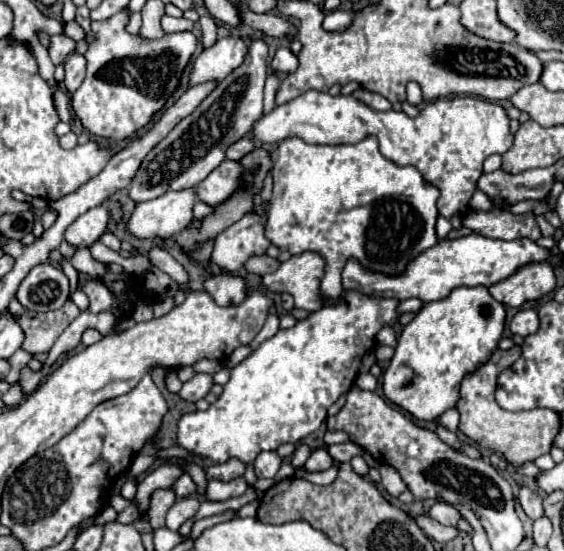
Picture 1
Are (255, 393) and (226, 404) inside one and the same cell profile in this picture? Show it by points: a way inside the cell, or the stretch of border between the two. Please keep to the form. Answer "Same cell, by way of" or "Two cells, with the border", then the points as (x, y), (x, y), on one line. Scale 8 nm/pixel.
Same cell, by way of (240, 396)

